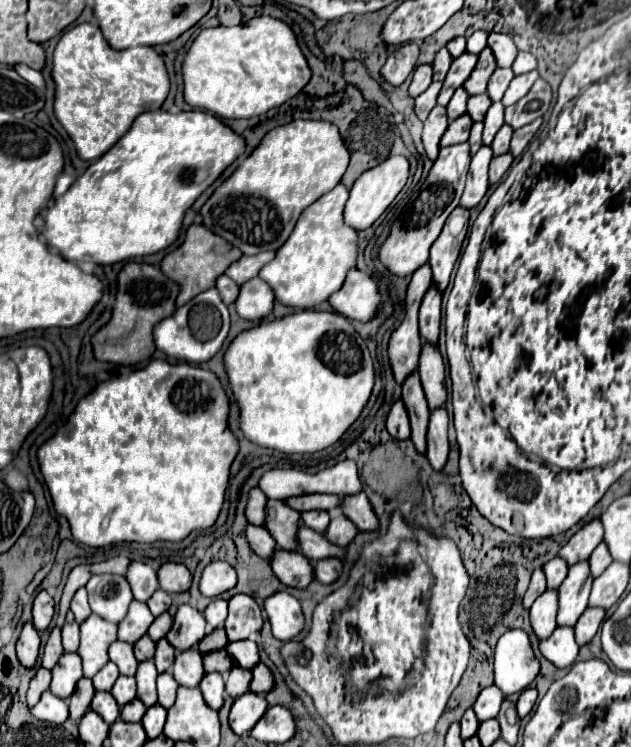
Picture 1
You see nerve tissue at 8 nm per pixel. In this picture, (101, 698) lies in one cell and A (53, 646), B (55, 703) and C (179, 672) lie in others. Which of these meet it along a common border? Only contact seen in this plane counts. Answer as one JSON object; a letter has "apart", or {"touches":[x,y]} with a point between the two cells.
{"A":"apart","B":"apart","C":"apart"}

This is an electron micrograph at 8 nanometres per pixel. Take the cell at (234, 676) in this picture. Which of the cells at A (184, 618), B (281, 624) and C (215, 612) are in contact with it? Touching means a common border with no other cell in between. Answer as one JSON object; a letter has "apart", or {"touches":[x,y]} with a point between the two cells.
{"A":"apart","B":"apart","C":"apart"}

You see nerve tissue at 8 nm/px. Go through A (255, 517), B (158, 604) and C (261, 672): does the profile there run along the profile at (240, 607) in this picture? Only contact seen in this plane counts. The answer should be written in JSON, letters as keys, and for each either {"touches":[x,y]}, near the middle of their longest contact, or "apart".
{"A":"apart","B":"apart","C":"apart"}

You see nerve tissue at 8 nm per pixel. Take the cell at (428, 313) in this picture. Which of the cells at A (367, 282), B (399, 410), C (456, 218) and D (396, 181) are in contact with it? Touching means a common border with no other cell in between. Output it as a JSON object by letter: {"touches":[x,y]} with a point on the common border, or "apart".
{"A":"apart","B":"apart","C":{"touches":[437,287]},"D":"apart"}

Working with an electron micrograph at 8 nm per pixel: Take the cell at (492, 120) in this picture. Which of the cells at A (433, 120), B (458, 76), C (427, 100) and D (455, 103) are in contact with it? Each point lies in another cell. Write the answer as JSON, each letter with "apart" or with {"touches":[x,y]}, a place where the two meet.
{"A":"apart","B":"apart","C":"apart","D":"apart"}

